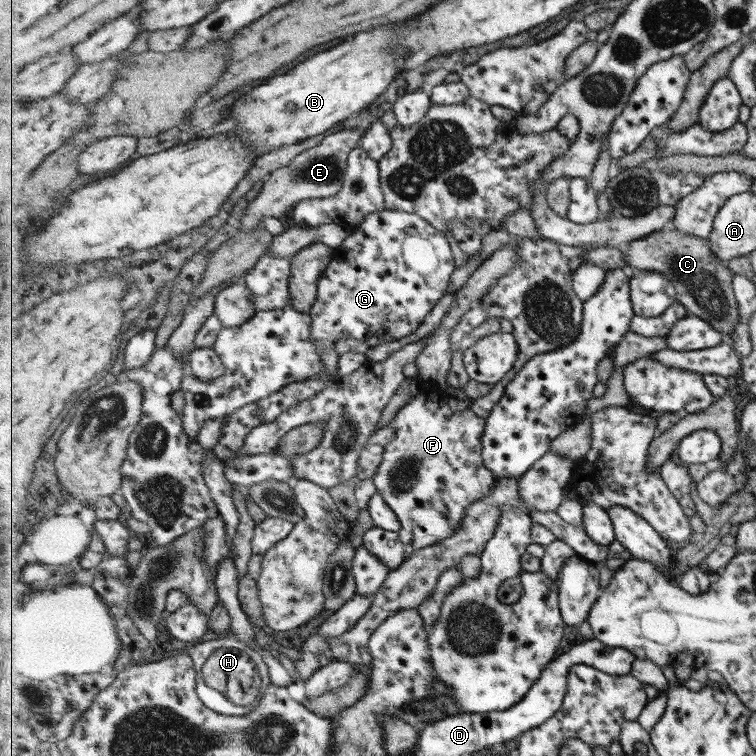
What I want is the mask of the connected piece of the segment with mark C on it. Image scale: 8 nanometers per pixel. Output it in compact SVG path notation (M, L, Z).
M668 227L629 244L629 249L624 252L624 259L630 268L636 268L639 273L661 272L669 277L676 286L680 304L689 310L689 314L705 320L726 339L731 338L741 321L740 305L734 293L735 273L726 262L714 255L707 239Z

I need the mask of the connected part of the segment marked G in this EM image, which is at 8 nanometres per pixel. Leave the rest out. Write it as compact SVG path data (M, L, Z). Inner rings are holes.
M387 208L369 213L343 244L334 249L333 260L318 286L317 301L309 313L313 319L311 335L317 341L321 355L325 352L325 369L337 370L340 360L340 354L335 352L337 341L353 338L365 341L370 348L374 348L413 335L451 289L451 277L457 266L456 251L449 236L422 216Z

